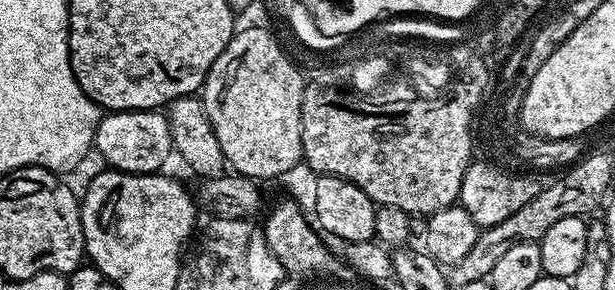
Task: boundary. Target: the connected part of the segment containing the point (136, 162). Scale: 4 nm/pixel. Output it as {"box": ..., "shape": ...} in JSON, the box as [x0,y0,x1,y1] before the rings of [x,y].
{"box":[94,111,174,173],"shape":[[[110,111],[103,116],[101,123],[98,124],[98,130],[94,136],[94,148],[100,151],[106,160],[107,166],[111,169],[118,169],[121,173],[157,173],[163,168],[162,164],[165,163],[169,157],[172,157],[172,150],[174,148],[172,135],[169,131],[169,118],[167,114],[162,111]]]}

